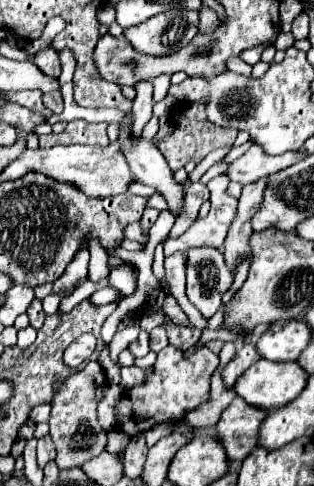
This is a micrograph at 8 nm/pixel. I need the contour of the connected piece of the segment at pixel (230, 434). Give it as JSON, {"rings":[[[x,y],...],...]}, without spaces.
{"rings":[[[239,396],[221,412],[221,418],[215,426],[215,436],[221,440],[227,456],[231,460],[245,460],[247,454],[255,448],[259,424],[267,412],[247,406]]]}

